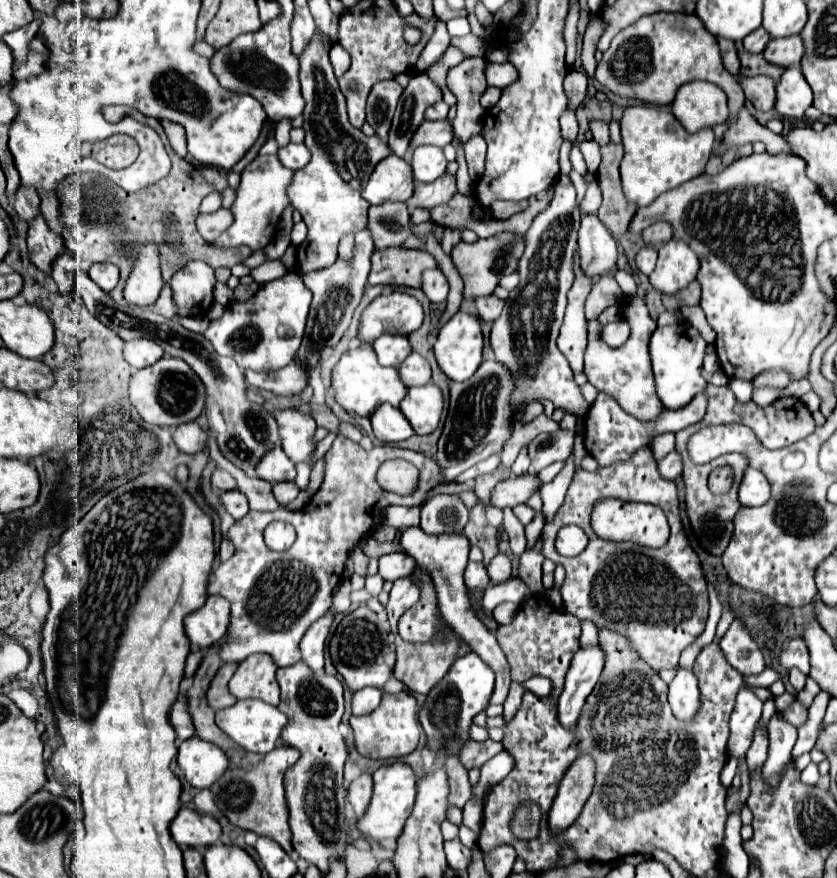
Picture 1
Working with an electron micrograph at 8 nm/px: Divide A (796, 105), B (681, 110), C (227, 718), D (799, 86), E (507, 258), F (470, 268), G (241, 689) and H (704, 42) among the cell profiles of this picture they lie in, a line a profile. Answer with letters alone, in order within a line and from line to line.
A D
B
C
E F
G
H

